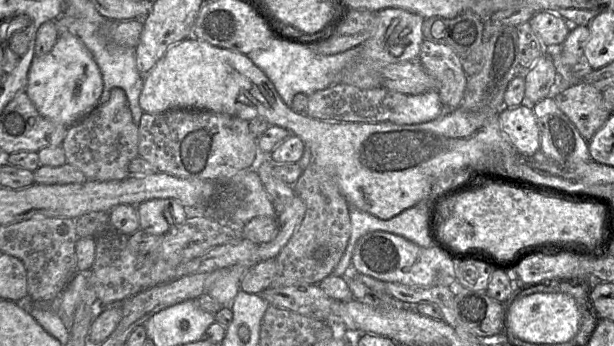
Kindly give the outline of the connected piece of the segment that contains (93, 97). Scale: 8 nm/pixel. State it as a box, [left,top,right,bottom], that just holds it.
[24,33,102,127]

